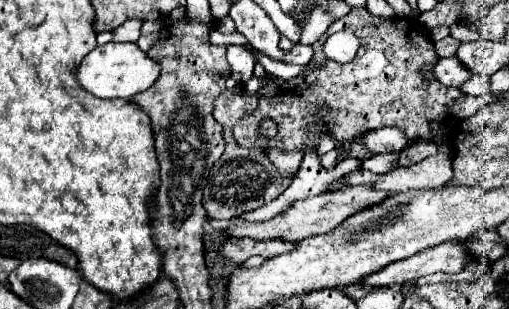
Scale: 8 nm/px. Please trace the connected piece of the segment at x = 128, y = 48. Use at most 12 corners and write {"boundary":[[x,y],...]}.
{"boundary":[[132,42],[96,46],[76,68],[98,98],[132,98],[160,66]]}

